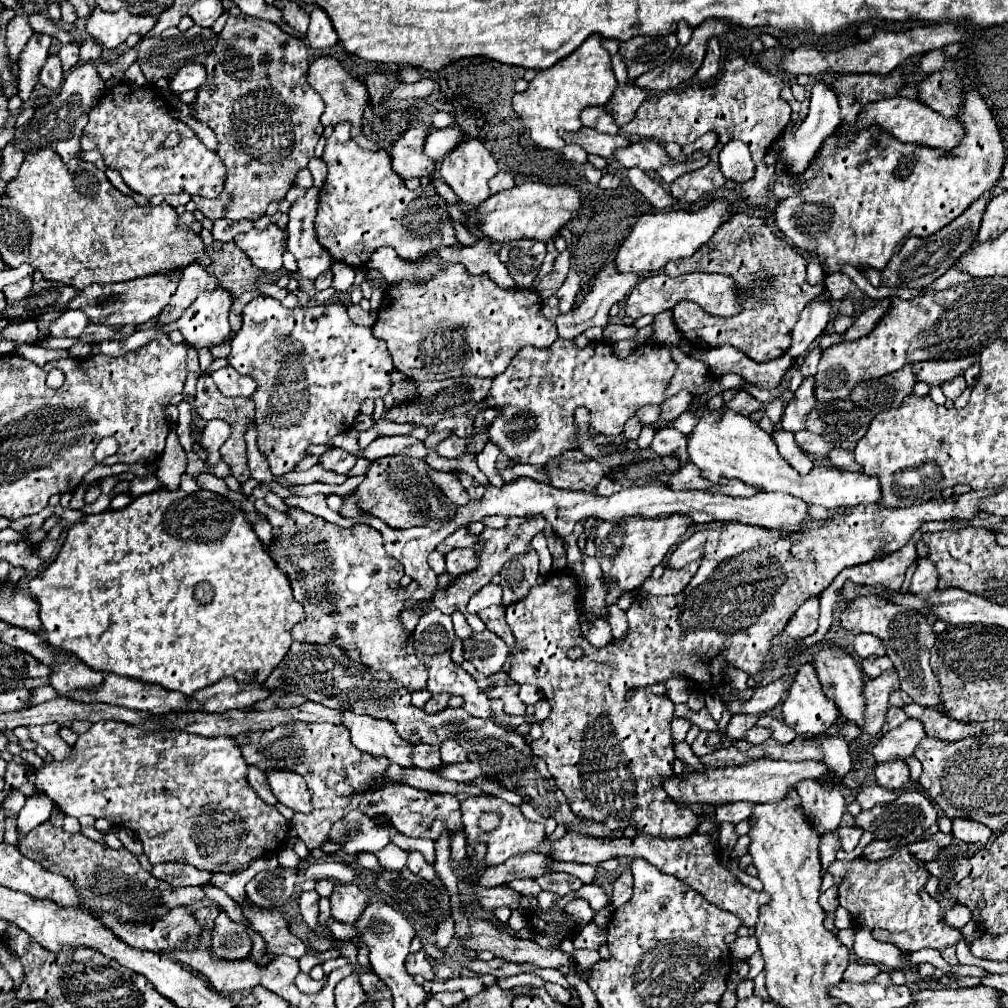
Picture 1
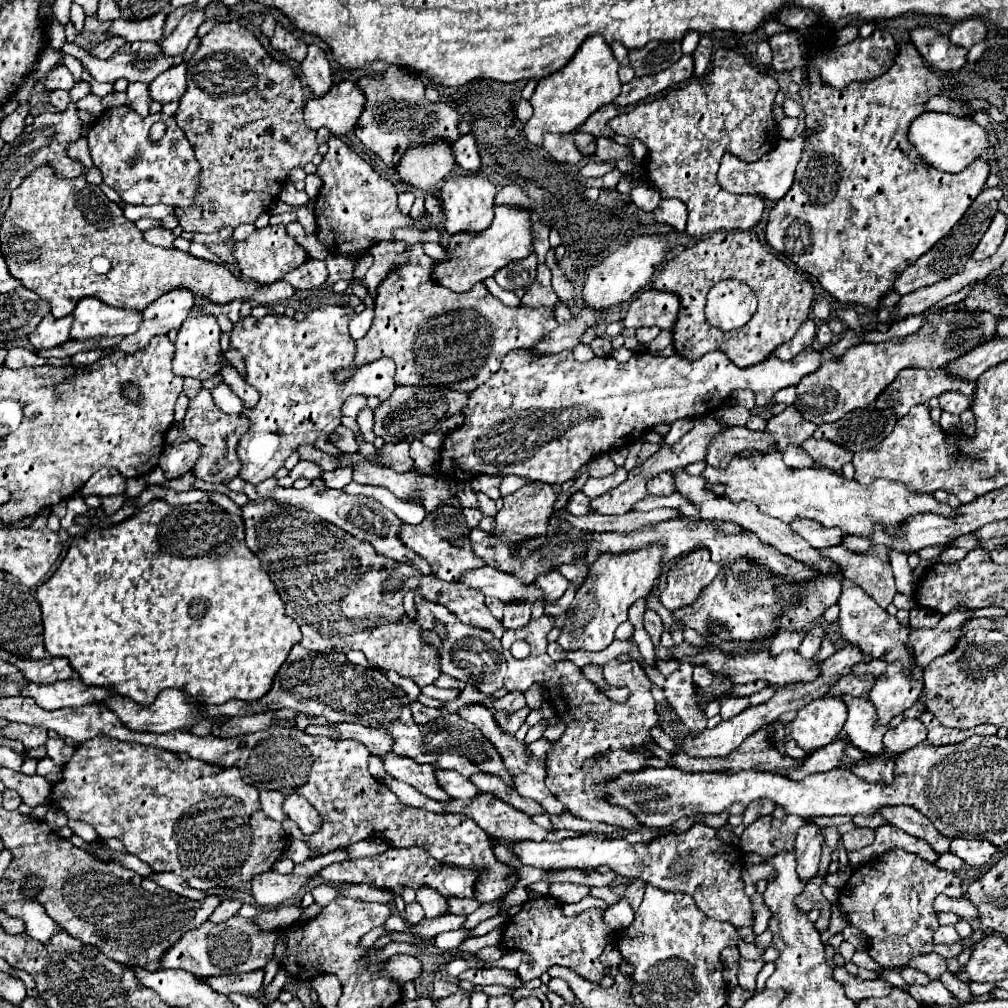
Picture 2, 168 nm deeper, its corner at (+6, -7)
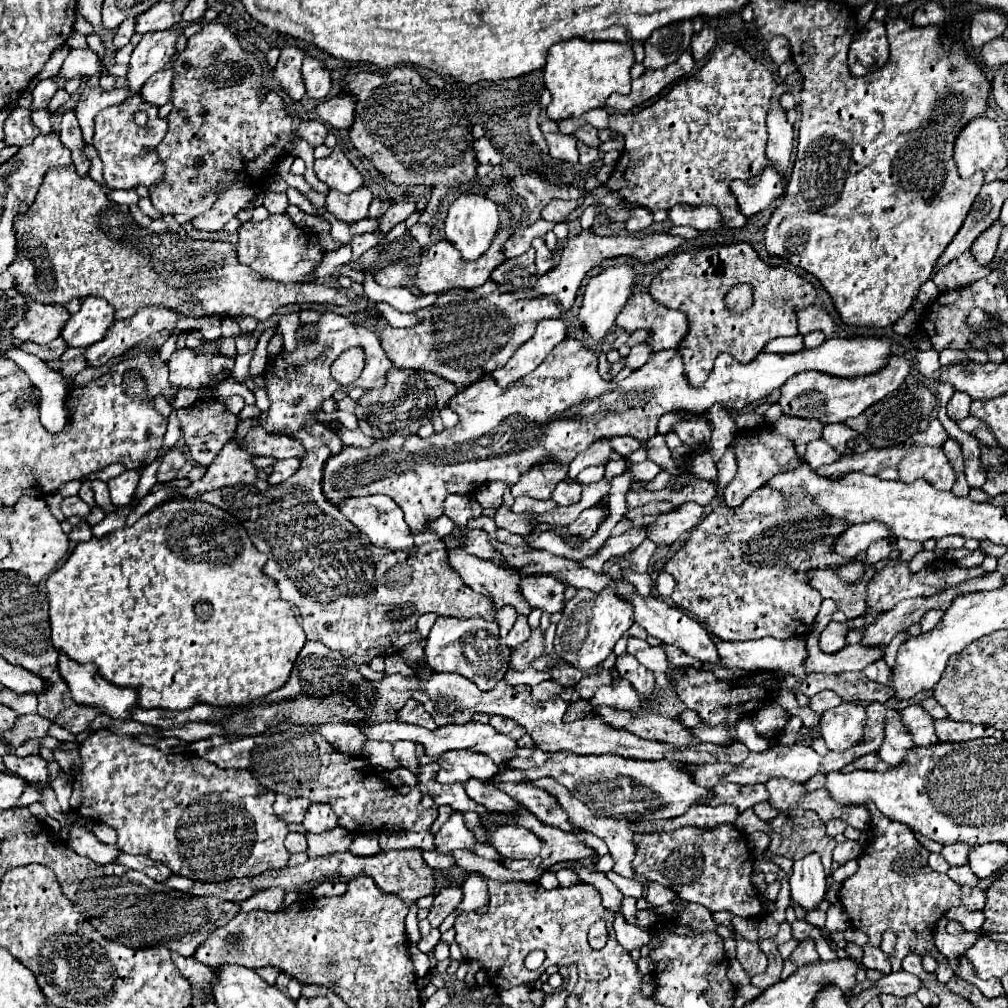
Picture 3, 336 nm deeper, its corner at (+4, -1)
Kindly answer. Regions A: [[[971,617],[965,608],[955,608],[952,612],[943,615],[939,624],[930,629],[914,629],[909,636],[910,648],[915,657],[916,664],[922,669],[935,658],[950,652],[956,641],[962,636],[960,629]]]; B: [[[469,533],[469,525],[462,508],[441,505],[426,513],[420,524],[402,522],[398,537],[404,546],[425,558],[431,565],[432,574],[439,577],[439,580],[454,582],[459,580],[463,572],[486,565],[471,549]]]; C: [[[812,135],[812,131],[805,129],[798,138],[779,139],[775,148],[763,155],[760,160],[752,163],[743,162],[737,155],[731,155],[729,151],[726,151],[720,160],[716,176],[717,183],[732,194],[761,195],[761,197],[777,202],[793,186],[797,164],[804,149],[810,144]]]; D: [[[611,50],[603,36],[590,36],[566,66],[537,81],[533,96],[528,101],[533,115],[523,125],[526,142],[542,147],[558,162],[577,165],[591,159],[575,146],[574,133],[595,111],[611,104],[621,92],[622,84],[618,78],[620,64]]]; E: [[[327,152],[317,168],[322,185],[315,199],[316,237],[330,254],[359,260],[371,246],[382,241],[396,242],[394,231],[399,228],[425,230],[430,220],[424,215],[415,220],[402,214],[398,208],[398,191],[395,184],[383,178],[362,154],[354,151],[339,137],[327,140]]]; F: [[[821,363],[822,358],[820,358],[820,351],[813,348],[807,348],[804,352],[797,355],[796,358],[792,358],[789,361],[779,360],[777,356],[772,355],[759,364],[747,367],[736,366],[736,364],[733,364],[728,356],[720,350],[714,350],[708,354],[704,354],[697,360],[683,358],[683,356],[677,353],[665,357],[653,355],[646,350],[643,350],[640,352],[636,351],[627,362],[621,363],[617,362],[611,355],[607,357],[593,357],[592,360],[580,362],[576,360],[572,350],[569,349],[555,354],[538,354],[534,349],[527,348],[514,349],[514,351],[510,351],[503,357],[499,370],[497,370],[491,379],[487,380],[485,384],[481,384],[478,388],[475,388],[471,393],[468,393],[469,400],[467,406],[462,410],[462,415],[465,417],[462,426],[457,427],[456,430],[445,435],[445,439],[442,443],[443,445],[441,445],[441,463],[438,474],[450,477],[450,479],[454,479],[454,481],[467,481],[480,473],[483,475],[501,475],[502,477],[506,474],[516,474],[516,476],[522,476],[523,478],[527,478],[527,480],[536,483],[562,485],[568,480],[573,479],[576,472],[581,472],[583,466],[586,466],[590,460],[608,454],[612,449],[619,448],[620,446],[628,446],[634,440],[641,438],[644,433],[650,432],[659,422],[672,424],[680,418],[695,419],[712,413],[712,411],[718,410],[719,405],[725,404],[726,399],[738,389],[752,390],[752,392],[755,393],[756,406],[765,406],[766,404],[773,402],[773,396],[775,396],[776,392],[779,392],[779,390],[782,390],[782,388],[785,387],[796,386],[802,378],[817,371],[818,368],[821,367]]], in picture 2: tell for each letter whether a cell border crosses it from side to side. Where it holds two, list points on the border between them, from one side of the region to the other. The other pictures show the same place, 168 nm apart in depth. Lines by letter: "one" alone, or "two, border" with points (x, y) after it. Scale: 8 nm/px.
A: one
B: one
C: one
D: two, border (573, 133), (548, 132), (543, 137), (542, 147)
E: one
F: one

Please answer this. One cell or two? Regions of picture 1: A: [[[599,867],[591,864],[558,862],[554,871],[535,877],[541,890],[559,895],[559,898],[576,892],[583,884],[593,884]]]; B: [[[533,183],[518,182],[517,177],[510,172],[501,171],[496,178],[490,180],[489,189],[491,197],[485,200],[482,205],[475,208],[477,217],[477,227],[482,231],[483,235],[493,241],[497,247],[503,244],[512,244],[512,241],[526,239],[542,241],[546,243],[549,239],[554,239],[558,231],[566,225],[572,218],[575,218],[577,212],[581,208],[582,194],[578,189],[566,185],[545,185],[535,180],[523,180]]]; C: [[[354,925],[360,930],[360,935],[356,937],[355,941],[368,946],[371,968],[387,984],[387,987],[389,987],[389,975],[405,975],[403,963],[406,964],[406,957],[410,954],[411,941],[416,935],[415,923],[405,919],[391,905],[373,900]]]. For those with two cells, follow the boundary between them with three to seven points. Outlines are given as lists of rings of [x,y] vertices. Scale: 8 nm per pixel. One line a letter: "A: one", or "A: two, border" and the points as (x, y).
A: two, border (554, 871), (564, 871), (573, 874), (583, 883)
B: two, border (517, 181), (514, 186), (491, 194)
C: one

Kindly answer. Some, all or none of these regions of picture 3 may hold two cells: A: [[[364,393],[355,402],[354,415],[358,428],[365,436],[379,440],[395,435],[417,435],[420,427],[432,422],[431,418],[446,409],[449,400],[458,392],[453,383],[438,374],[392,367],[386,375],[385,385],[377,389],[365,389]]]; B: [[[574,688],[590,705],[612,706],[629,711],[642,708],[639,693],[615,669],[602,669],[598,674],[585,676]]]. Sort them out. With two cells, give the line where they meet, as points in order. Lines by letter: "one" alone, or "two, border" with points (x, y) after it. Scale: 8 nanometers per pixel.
A: one
B: two, border (610, 671), (612, 683), (600, 687), (588, 702)

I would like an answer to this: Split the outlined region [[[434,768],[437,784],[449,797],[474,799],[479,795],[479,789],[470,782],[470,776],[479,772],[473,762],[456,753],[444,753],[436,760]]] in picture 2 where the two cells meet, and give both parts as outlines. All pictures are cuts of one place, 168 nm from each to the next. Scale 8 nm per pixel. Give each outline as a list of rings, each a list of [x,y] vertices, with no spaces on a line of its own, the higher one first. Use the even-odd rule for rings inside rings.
[[[456,753],[441,754],[436,760],[436,766],[444,770],[452,770],[460,774],[460,776],[470,778],[470,776],[478,773],[478,768],[463,756],[458,756]]]
[[[435,768],[435,778],[437,784],[449,795],[456,799],[474,799],[480,791],[470,782],[470,778],[460,776],[459,773],[452,770]]]

